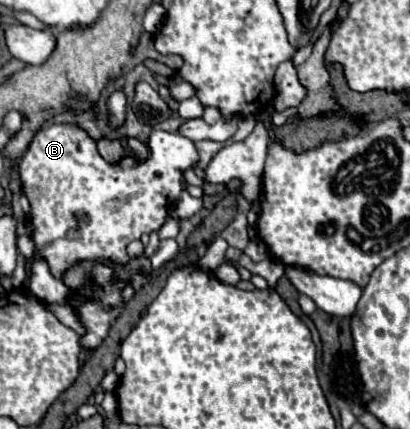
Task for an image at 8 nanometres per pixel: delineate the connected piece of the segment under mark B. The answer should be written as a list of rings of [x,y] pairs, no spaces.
[[[71,122],[71,124],[51,124],[49,128],[39,130],[37,136],[33,138],[33,142],[31,142],[27,154],[23,156],[23,160],[21,160],[21,164],[19,164],[23,194],[27,196],[27,200],[29,200],[29,204],[31,204],[29,224],[33,226],[31,236],[33,236],[33,242],[37,244],[37,256],[41,256],[41,260],[49,260],[49,268],[53,268],[53,276],[61,276],[61,280],[63,280],[63,274],[65,274],[67,270],[71,270],[75,264],[79,264],[79,262],[83,262],[83,260],[89,260],[89,262],[107,262],[107,264],[115,264],[115,266],[125,266],[125,264],[129,264],[129,260],[131,260],[129,254],[127,254],[129,242],[139,240],[143,234],[151,234],[151,232],[161,230],[161,226],[163,226],[165,220],[167,220],[167,214],[173,210],[173,200],[177,200],[179,194],[181,194],[181,190],[183,190],[183,186],[181,186],[181,176],[183,176],[183,172],[185,172],[189,166],[193,166],[197,160],[199,160],[199,156],[197,156],[197,150],[195,150],[193,142],[191,142],[189,138],[185,138],[185,136],[181,136],[181,134],[173,134],[173,132],[153,130],[153,132],[149,134],[147,158],[145,158],[145,160],[139,160],[135,154],[131,154],[131,156],[123,156],[119,162],[111,164],[111,162],[107,162],[107,160],[99,154],[97,146],[95,146],[95,140],[87,134],[87,130],[81,128],[81,126],[75,124],[75,122]]]

